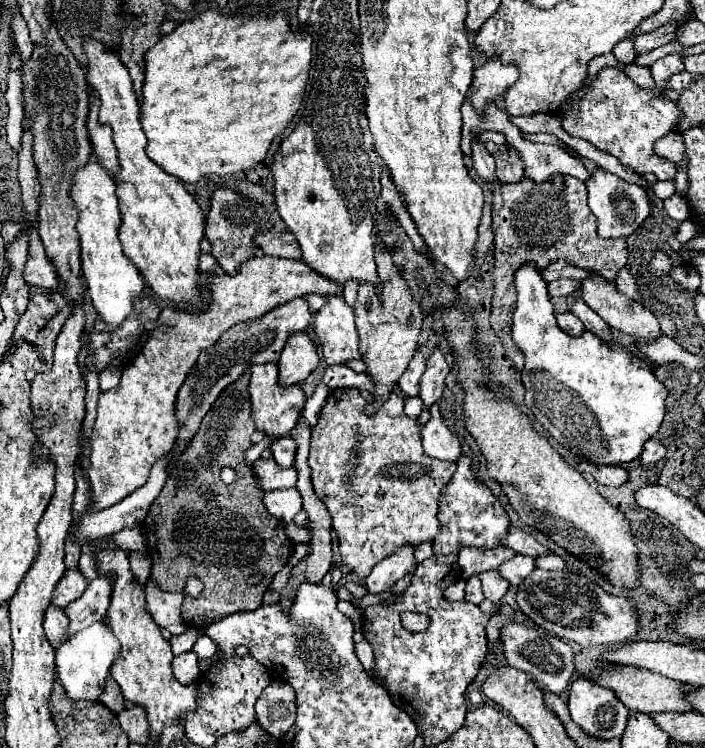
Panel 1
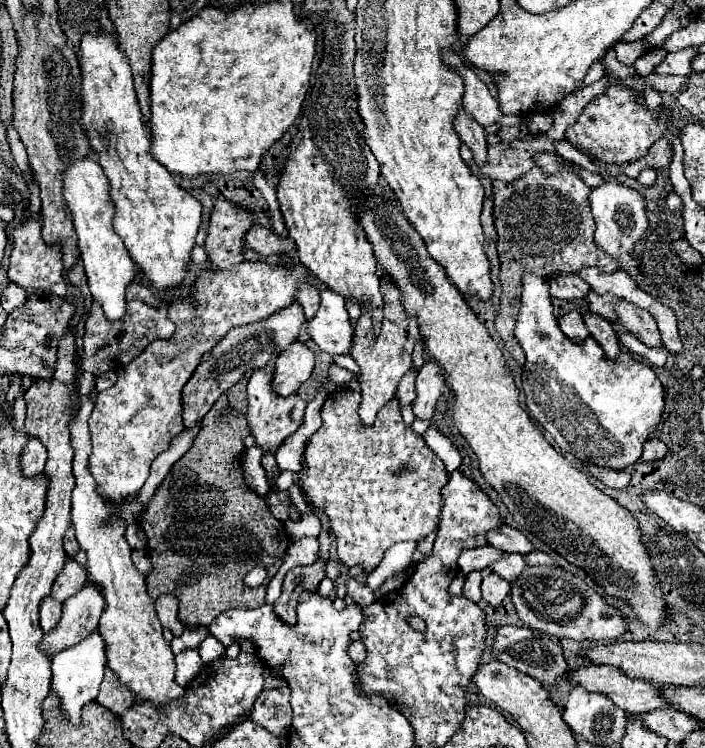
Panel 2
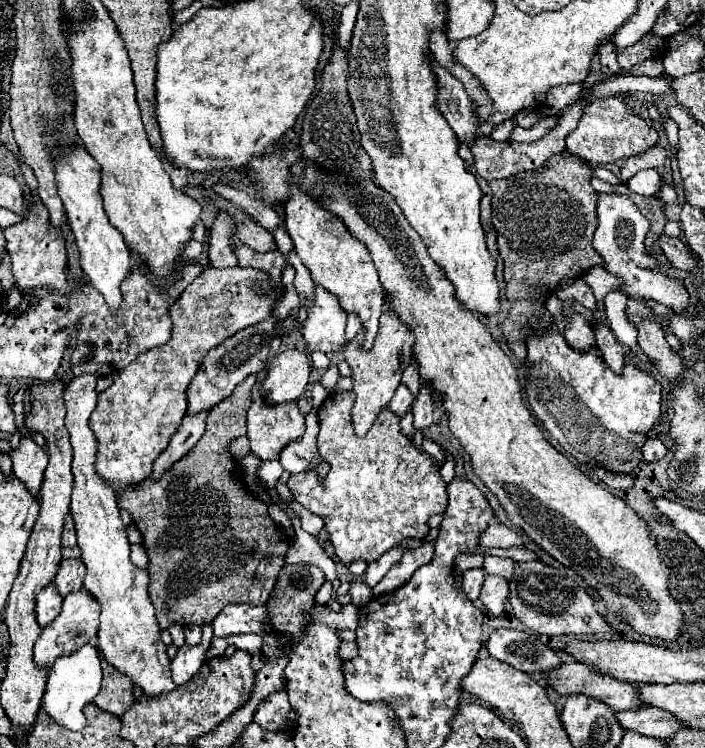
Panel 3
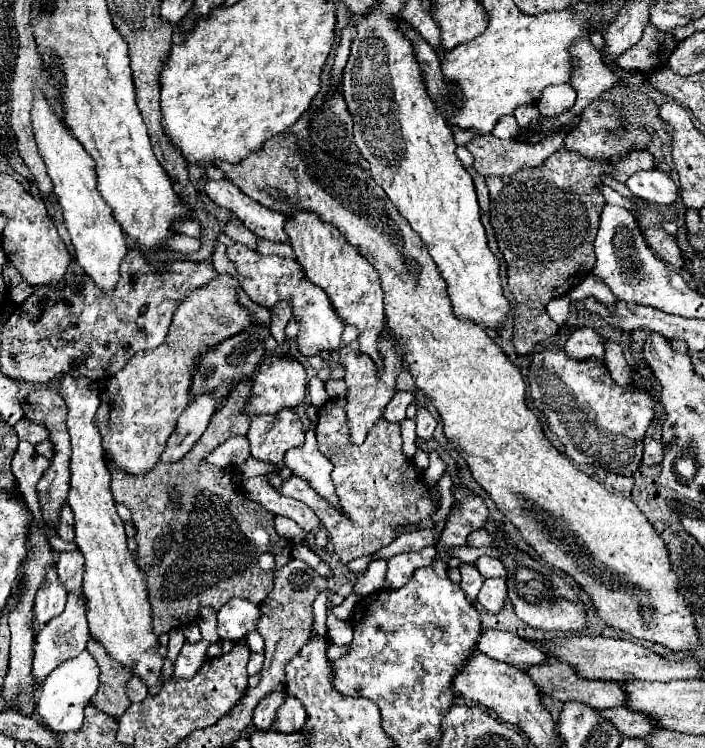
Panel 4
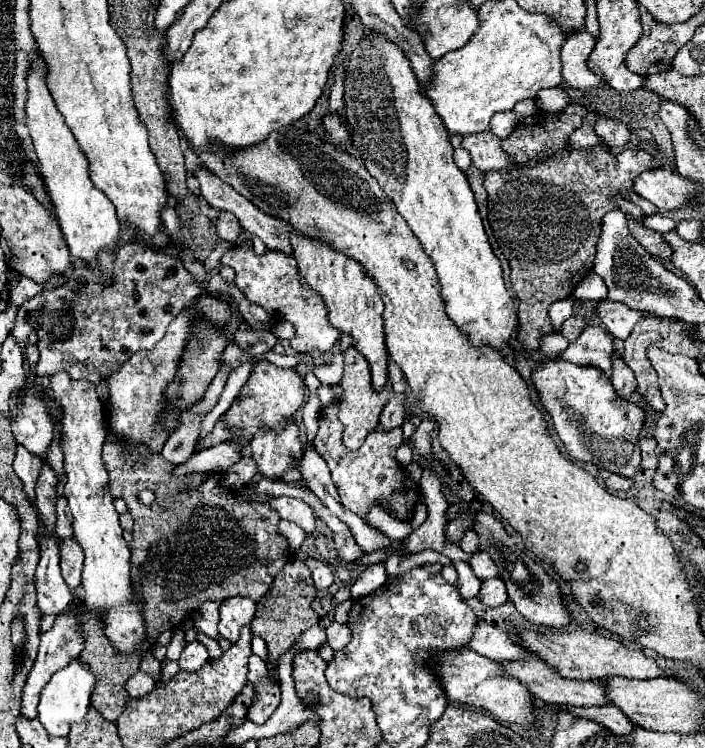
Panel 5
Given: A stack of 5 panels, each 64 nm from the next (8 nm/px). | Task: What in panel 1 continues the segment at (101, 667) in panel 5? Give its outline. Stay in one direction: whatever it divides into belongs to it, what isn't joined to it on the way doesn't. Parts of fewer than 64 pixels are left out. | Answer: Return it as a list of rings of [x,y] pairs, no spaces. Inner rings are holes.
[[[110,678],[110,682],[106,682],[106,690],[102,692],[100,702],[102,702],[106,708],[110,708],[112,712],[124,710],[124,698],[122,698],[122,694],[120,694],[120,686],[118,686],[112,678]]]

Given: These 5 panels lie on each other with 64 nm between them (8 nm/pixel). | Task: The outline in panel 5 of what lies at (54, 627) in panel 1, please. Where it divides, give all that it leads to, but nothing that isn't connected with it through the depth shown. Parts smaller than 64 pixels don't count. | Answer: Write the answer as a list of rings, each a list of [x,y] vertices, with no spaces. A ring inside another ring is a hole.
[[[40,538],[40,562],[36,568],[36,598],[38,608],[44,616],[48,614],[62,614],[72,600],[70,588],[66,586],[64,578],[60,576],[58,566],[58,546],[54,540]]]

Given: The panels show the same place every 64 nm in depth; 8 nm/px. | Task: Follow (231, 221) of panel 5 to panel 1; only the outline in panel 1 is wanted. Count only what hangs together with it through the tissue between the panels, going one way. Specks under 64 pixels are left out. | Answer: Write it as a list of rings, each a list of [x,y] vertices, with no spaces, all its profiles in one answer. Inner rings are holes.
[[[260,232],[254,236],[254,242],[262,248],[264,254],[268,256],[278,256],[278,258],[292,258],[292,260],[302,260],[302,250],[294,238],[292,232]]]

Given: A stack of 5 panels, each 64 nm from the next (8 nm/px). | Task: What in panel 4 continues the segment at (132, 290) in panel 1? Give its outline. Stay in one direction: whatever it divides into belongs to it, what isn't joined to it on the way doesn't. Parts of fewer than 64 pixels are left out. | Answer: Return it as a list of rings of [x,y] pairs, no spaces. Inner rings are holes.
[[[36,90],[34,94],[32,126],[38,152],[48,166],[54,194],[58,196],[66,228],[76,248],[76,262],[96,282],[100,290],[112,294],[116,282],[120,280],[120,264],[128,252],[128,246],[122,228],[112,220],[110,208],[106,206],[106,202],[102,202],[102,196],[96,190],[96,162],[90,158],[90,154],[86,154],[82,144],[74,136],[70,136],[68,128],[62,126],[54,108],[48,106],[40,90]]]

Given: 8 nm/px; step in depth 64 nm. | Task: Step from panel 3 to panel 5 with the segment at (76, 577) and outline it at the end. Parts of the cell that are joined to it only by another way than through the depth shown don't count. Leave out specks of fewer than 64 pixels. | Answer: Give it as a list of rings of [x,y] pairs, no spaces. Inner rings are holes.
[[[64,540],[60,544],[60,568],[64,582],[74,590],[82,582],[82,568],[84,568],[84,554],[78,542]]]

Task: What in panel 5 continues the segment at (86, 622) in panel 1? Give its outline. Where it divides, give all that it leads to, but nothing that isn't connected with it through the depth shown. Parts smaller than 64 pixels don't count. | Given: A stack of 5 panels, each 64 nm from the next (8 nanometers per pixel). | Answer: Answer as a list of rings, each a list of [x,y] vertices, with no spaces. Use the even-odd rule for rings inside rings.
[[[72,608],[70,612],[64,612],[64,614],[58,614],[58,618],[54,620],[52,628],[48,632],[42,632],[40,634],[40,648],[38,648],[38,656],[34,660],[34,666],[28,674],[28,680],[26,680],[26,686],[24,686],[24,694],[22,694],[22,708],[20,712],[26,716],[26,718],[36,718],[38,712],[36,712],[36,706],[38,706],[38,696],[40,696],[40,690],[46,686],[46,682],[50,680],[50,676],[60,670],[62,666],[66,666],[68,662],[72,662],[74,658],[78,658],[78,654],[82,652],[84,648],[84,636],[82,636],[82,626],[80,626],[80,610],[78,608]]]

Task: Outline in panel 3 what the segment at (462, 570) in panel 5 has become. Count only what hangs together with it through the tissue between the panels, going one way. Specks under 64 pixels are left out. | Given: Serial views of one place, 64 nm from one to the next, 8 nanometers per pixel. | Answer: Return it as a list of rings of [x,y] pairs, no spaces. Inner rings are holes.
[[[474,568],[474,570],[466,570],[464,576],[464,582],[462,582],[462,590],[464,594],[476,602],[478,596],[480,596],[480,588],[482,588],[482,582],[484,582],[484,572],[480,568]]]

